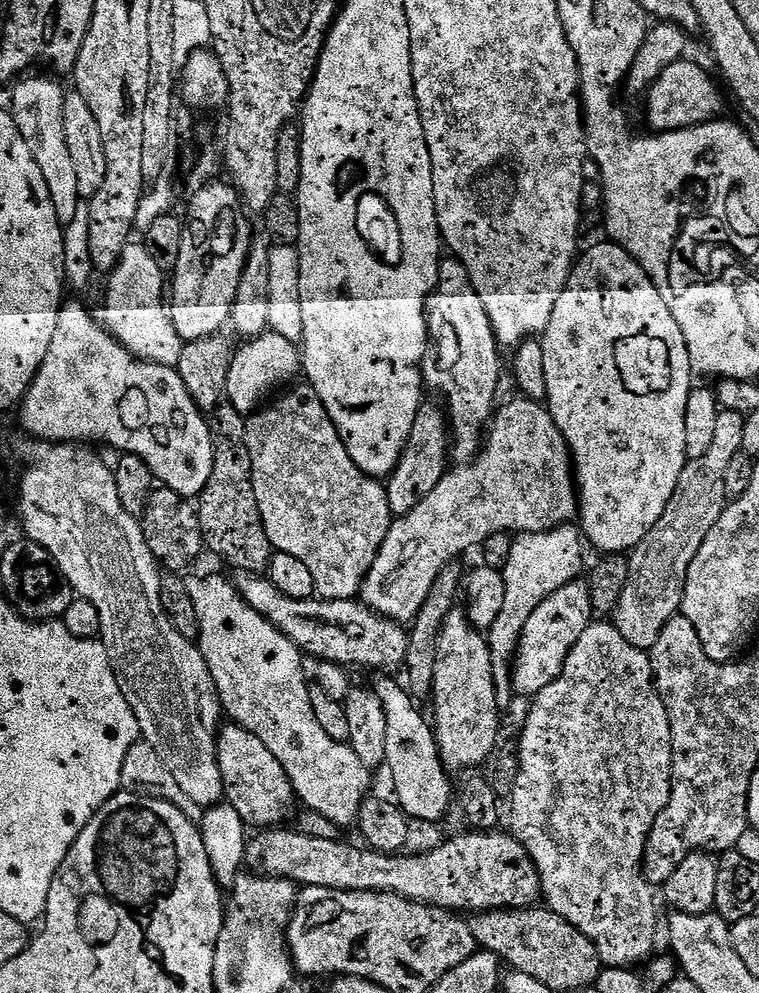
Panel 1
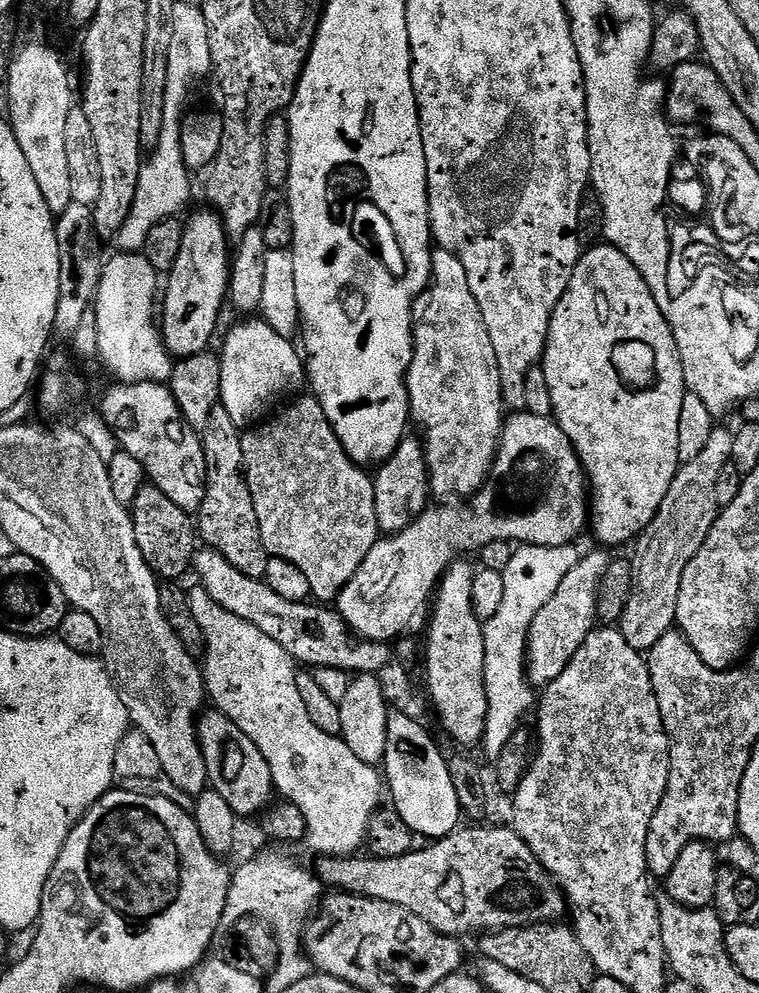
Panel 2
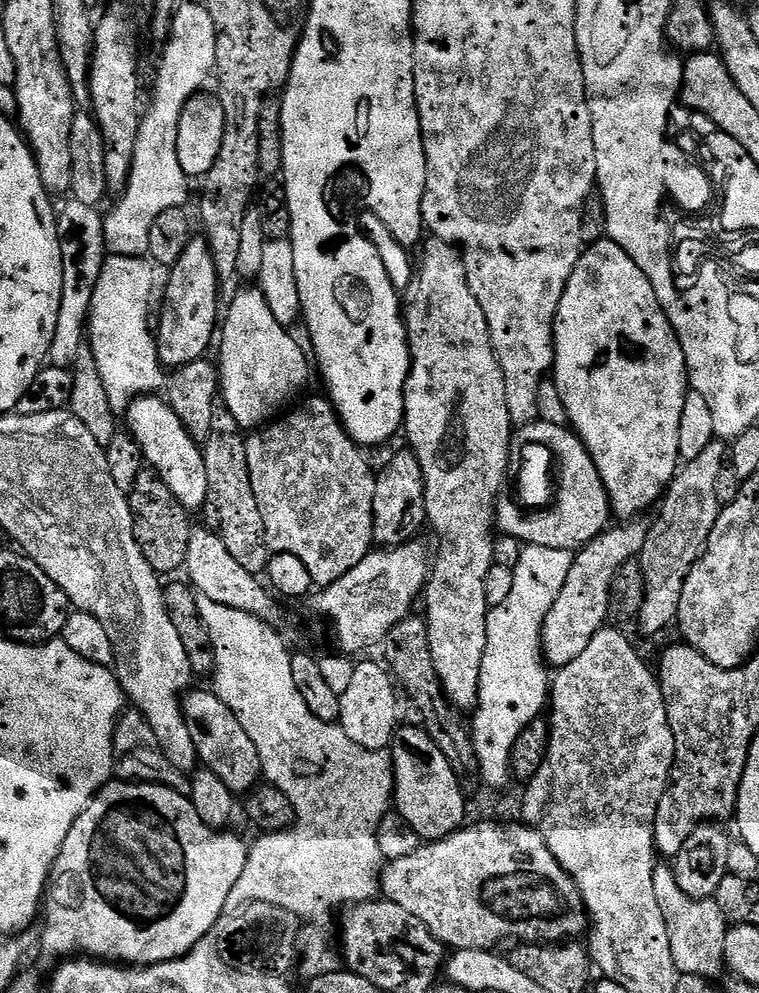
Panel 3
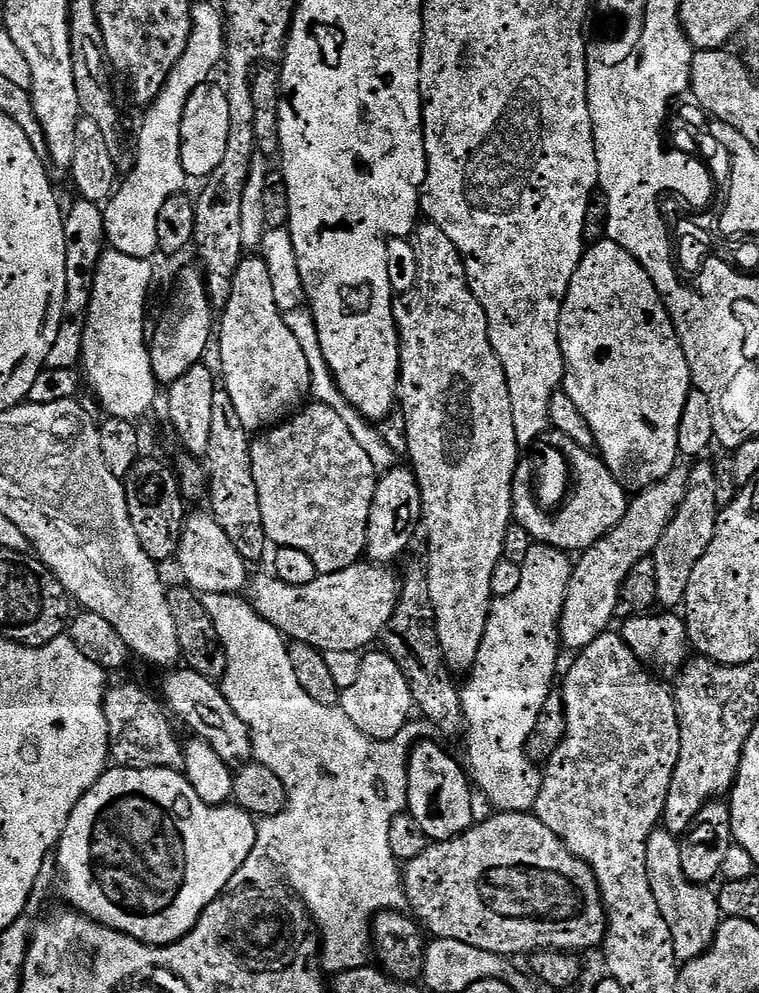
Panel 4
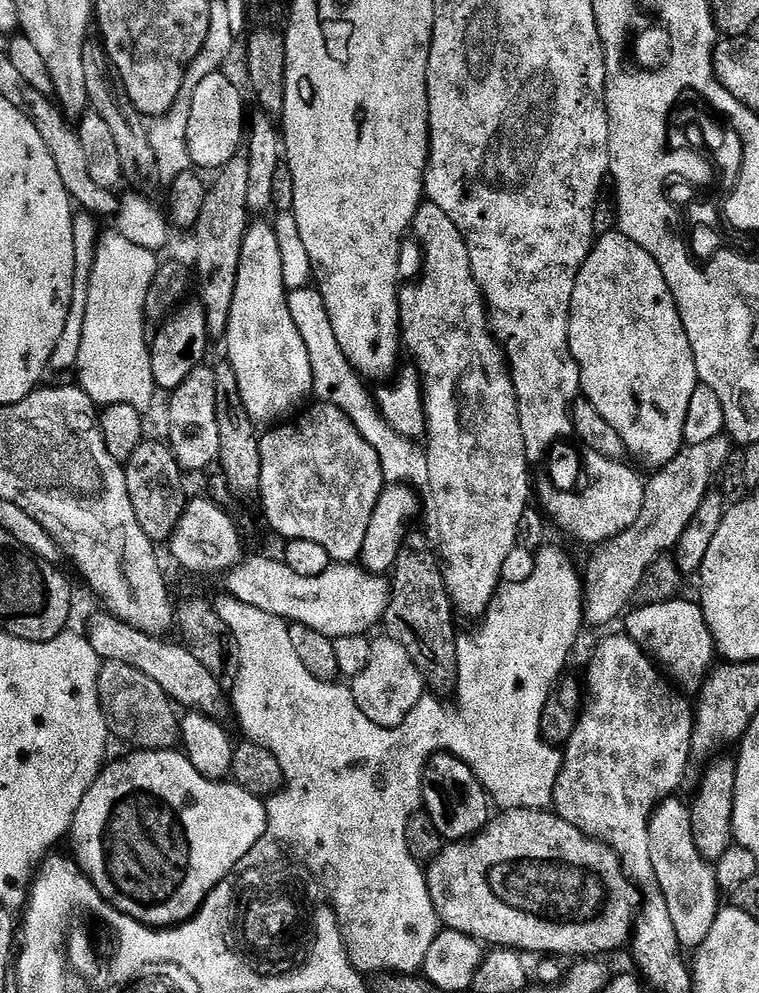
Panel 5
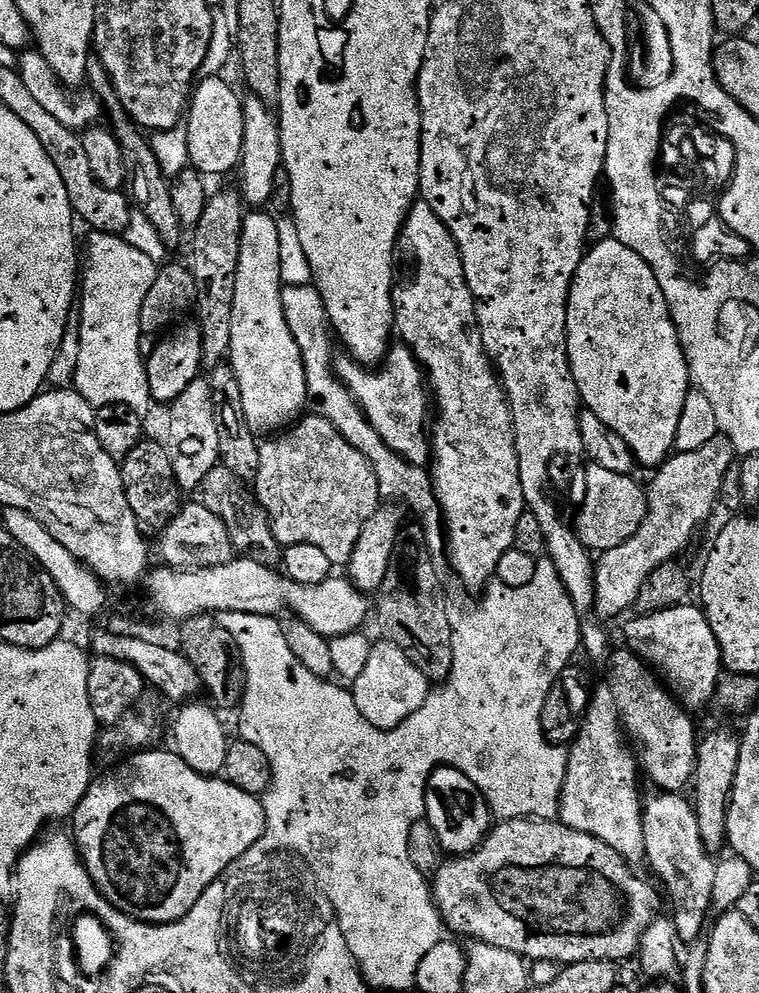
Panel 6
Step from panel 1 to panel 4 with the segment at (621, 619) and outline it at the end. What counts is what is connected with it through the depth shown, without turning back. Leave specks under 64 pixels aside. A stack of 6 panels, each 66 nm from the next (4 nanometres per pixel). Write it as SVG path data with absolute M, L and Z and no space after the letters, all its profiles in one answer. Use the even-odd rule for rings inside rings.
M702 464L696 470L694 468L687 498L651 557L658 578L659 603L668 607L665 609L676 610L684 603L684 595L690 586L690 576L694 574L694 568L698 566L702 554L706 554L710 542L714 542L716 519L720 516L719 500L720 488L716 485L715 470L708 464Z

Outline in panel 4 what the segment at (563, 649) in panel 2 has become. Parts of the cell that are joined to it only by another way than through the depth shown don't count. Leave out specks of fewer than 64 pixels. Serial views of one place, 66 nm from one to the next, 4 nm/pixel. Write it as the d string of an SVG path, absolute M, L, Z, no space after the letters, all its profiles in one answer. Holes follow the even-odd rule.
M683 466L673 468L666 479L643 489L637 495L640 497L637 500L635 497L629 503L628 513L624 515L624 520L617 528L610 530L608 536L603 536L598 542L594 542L594 546L590 546L585 552L579 553L572 570L568 598L564 603L564 613L560 616L560 636L565 649L583 650L586 646L590 646L590 642L594 642L594 638L598 638L603 632L609 631L613 627L612 620L617 619L616 608L620 604L620 592L624 589L624 583L640 562L649 559L655 553L660 539L667 533L672 520L675 519L687 498L689 481L688 468L687 470Z

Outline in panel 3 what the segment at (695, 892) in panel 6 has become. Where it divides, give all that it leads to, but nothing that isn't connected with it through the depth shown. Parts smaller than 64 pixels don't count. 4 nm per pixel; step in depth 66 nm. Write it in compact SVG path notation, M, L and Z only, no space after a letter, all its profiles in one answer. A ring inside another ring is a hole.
M657 863L654 870L654 895L658 898L658 907L662 909L662 918L666 918L666 930L670 930L670 954L674 954L677 973L715 977L726 955L726 921L722 910L715 898L699 900L686 894L686 890L678 886L675 871L664 864L667 863Z

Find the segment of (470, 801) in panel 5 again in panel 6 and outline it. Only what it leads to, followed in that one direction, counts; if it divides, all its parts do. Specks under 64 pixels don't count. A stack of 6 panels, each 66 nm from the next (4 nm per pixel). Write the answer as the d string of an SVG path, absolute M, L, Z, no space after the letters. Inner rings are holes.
M451 766L438 767L428 776L428 789L424 792L424 814L448 854L476 851L494 824L492 809L488 807L478 786L469 776Z

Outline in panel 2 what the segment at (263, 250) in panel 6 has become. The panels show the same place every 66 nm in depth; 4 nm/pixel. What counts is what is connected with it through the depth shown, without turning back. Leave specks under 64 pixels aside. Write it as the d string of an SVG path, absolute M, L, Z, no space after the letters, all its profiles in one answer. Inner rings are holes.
M263 318L241 320L244 321L229 330L224 340L224 352L219 353L222 370L220 403L236 424L252 426L263 421L273 411L272 403L279 396L305 383L306 364L297 345L295 348L289 337L278 334L278 330L270 327Z

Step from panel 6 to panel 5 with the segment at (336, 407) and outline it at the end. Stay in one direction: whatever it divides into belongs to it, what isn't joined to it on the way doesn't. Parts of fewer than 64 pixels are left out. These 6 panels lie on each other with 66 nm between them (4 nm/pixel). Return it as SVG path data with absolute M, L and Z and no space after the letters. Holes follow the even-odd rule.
M309 286L288 297L290 318L294 318L294 326L298 326L298 334L302 334L302 342L306 342L306 354L310 354L312 367L312 390L317 401L338 406L350 418L350 422L374 446L380 459L382 474L388 484L415 485L415 480L423 481L427 477L426 458L423 447L415 448L413 441L401 436L384 418L383 411L372 405L372 396L364 389L361 377L349 364L334 338L334 330L330 326L330 318L326 306L322 302L315 287Z

